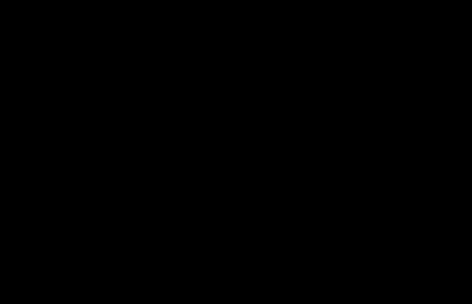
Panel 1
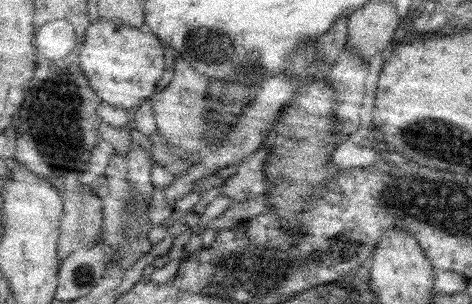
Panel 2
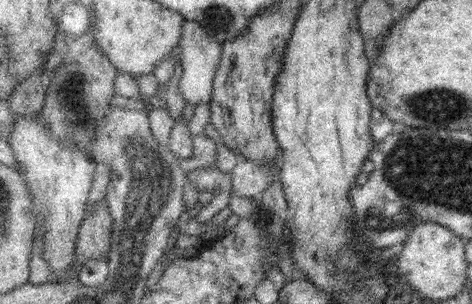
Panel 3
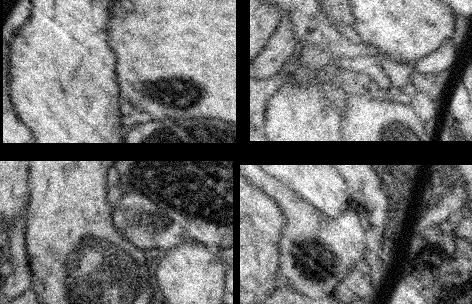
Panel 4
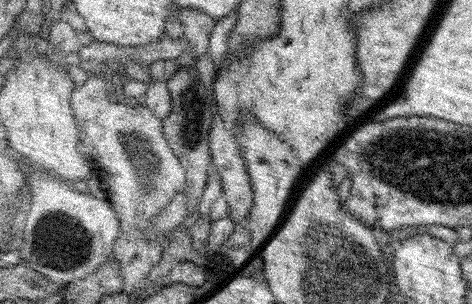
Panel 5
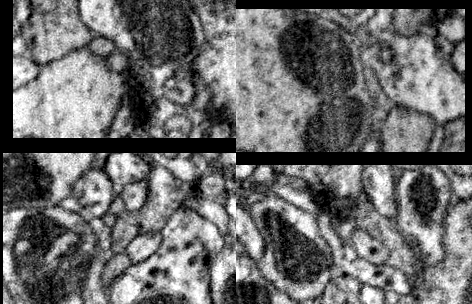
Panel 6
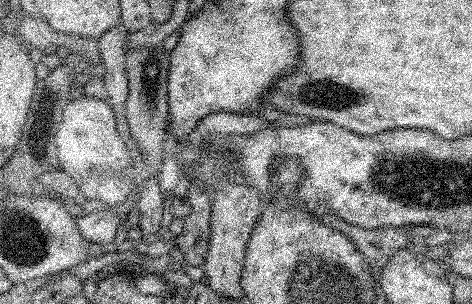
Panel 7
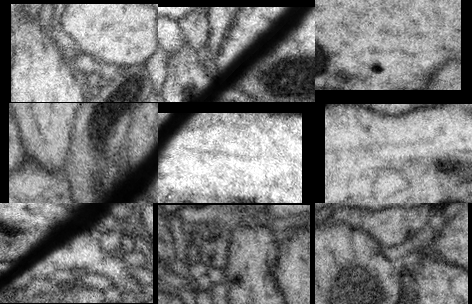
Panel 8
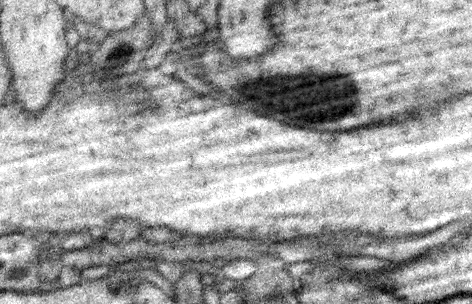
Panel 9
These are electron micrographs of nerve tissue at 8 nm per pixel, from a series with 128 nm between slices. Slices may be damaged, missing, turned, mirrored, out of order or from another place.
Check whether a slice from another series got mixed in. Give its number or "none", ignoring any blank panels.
6

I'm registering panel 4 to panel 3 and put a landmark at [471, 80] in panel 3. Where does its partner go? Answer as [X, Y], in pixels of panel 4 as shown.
[226, 65]

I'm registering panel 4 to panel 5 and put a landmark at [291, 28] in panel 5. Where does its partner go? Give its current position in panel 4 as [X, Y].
[32, 8]

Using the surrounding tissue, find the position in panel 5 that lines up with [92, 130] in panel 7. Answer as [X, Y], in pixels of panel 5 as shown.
[131, 136]

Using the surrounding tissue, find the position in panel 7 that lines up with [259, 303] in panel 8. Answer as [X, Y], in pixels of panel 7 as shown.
[232, 301]

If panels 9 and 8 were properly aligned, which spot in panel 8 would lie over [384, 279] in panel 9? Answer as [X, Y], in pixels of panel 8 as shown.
[372, 263]

